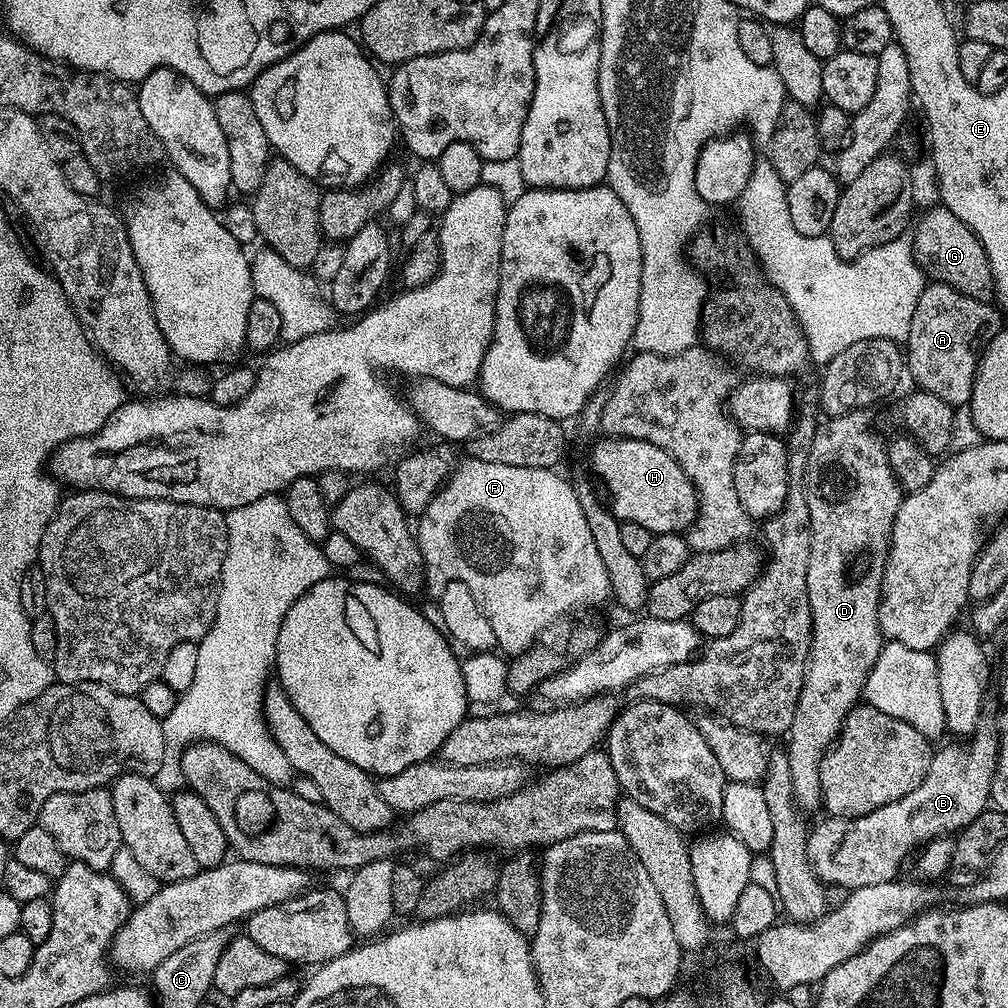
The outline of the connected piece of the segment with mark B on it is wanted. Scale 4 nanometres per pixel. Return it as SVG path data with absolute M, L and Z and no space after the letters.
M977 727L967 741L968 749L961 754L956 748L944 748L935 753L930 762L930 770L926 778L910 794L898 798L898 802L890 802L878 810L865 816L855 818L824 818L821 824L811 825L806 850L808 860L816 877L825 885L844 886L848 889L874 886L878 882L897 879L900 863L907 858L908 852L915 853L917 849L930 840L947 837L959 833L978 814L986 811L992 794L992 779L996 776L996 758L1000 753L1000 741L995 727Z

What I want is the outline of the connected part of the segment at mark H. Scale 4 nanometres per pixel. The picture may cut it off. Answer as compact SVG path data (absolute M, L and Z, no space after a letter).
M600 440L592 448L591 475L608 491L607 503L621 522L638 522L652 533L683 533L698 515L696 487L666 450L645 440Z

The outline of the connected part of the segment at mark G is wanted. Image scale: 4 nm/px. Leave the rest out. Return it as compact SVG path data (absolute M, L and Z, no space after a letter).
M937 206L932 208L920 221L917 219L916 233L910 236L912 252L916 255L925 277L941 284L948 284L954 290L975 300L991 301L994 296L992 271L986 250L975 232L962 222L950 209Z

